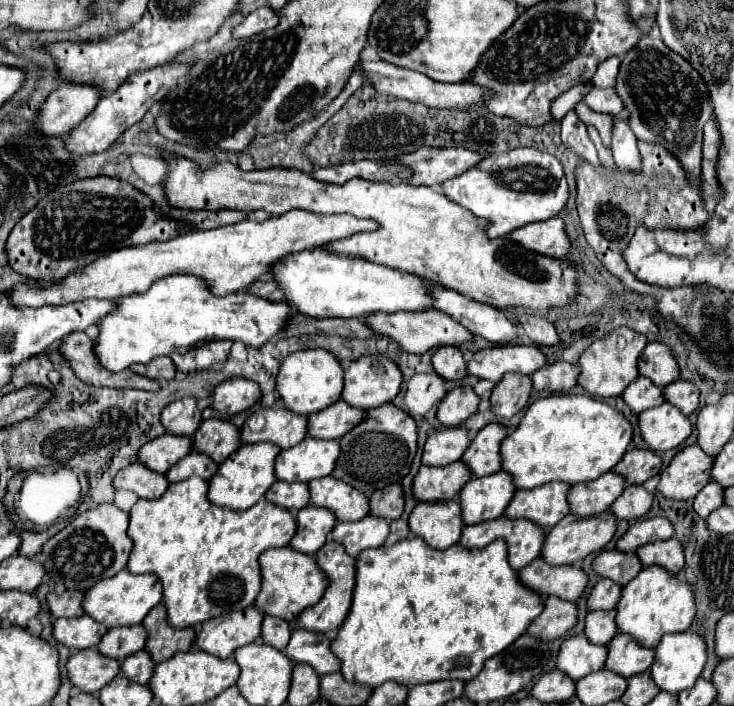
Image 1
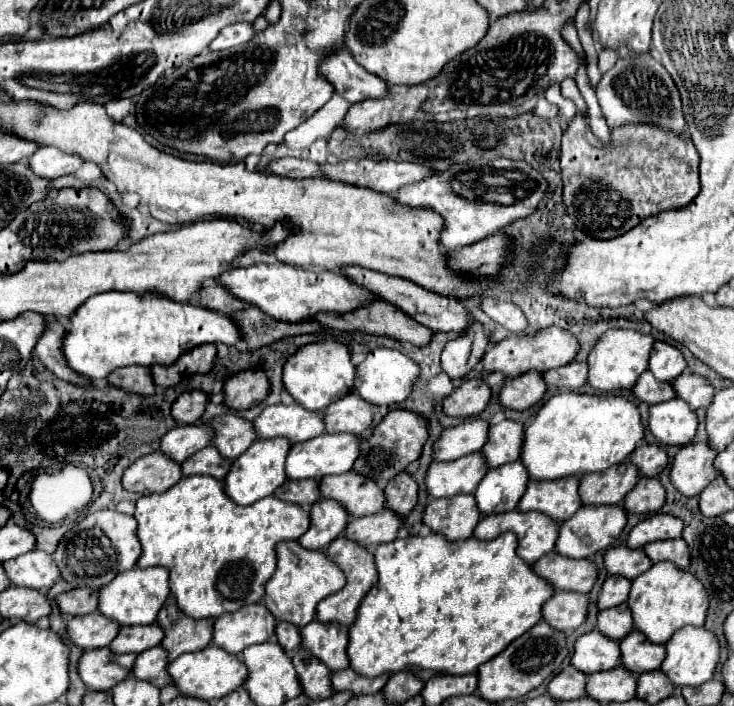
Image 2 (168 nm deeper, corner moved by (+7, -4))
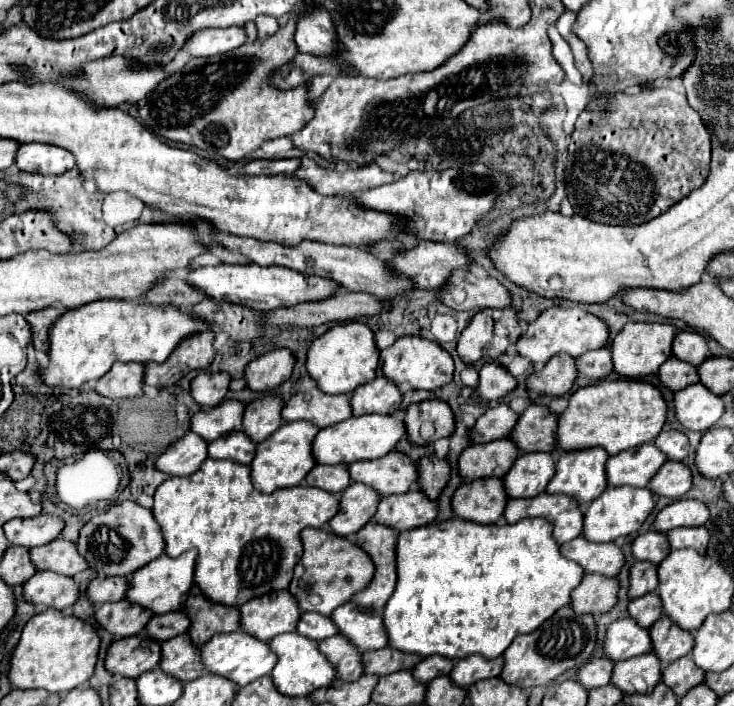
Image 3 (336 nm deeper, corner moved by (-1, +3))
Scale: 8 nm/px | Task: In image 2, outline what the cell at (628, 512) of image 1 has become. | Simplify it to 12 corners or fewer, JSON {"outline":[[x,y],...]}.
{"outline":[[640,478],[624,498],[628,512],[652,514],[666,502],[658,478]]}

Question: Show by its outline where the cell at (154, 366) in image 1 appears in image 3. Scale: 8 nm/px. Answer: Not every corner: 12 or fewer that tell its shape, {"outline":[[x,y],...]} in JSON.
{"outline":[[114,365],[96,393],[122,399],[142,395],[144,365]]}

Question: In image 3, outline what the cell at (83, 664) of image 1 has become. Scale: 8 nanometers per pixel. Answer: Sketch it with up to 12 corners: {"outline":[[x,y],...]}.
{"outline":[[132,635],[110,643],[104,667],[134,679],[156,667],[160,641]]}

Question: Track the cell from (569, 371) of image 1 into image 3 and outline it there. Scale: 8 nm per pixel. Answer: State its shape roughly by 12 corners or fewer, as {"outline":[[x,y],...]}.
{"outline":[[608,347],[576,359],[578,373],[604,379],[612,373]]}

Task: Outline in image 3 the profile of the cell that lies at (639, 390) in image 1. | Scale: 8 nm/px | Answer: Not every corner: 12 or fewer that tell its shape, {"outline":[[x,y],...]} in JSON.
{"outline":[[670,357],[658,379],[670,391],[698,381],[694,365]]}

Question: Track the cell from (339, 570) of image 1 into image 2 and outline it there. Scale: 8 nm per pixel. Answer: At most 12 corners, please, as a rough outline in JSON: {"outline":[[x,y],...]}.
{"outline":[[336,538],[328,550],[348,584],[318,604],[320,622],[352,626],[378,582],[368,548]]}

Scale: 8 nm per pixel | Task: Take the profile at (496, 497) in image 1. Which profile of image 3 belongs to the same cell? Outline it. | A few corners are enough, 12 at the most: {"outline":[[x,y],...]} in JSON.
{"outline":[[522,453],[502,477],[510,499],[536,497],[554,475],[550,453]]}

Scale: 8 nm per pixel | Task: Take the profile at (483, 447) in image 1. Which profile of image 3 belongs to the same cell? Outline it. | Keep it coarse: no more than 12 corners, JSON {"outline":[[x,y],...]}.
{"outline":[[530,405],[510,439],[522,453],[552,451],[556,415]]}

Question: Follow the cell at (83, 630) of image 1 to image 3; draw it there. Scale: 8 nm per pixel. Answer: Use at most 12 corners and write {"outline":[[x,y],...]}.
{"outline":[[122,599],[94,617],[114,639],[138,635],[152,617]]}

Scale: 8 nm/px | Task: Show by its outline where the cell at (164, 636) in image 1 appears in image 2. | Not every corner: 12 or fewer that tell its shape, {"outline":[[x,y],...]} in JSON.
{"outline":[[170,596],[158,614],[170,660],[212,640],[212,618],[190,618]]}

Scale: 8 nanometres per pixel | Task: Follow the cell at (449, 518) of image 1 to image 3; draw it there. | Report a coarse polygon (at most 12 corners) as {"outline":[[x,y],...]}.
{"outline":[[502,479],[462,483],[452,511],[474,523],[500,523],[508,497]]}

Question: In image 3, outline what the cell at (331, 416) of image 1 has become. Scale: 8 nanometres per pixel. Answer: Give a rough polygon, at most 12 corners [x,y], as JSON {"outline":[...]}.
{"outline":[[376,377],[350,395],[352,415],[392,415],[400,389]]}

